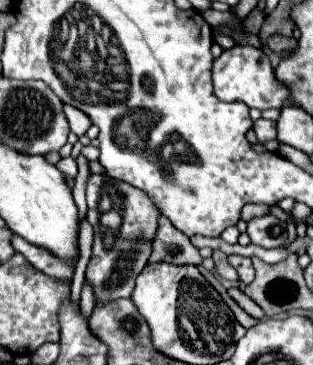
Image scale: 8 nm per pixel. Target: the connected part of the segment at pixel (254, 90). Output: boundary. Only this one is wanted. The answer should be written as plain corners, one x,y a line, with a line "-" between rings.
236,44
234,48
224,50
222,56
214,60
212,78
214,78
214,92
224,102
244,102
248,108
266,110
266,108
282,108
284,102
288,100
288,88
276,80
268,56
254,46

